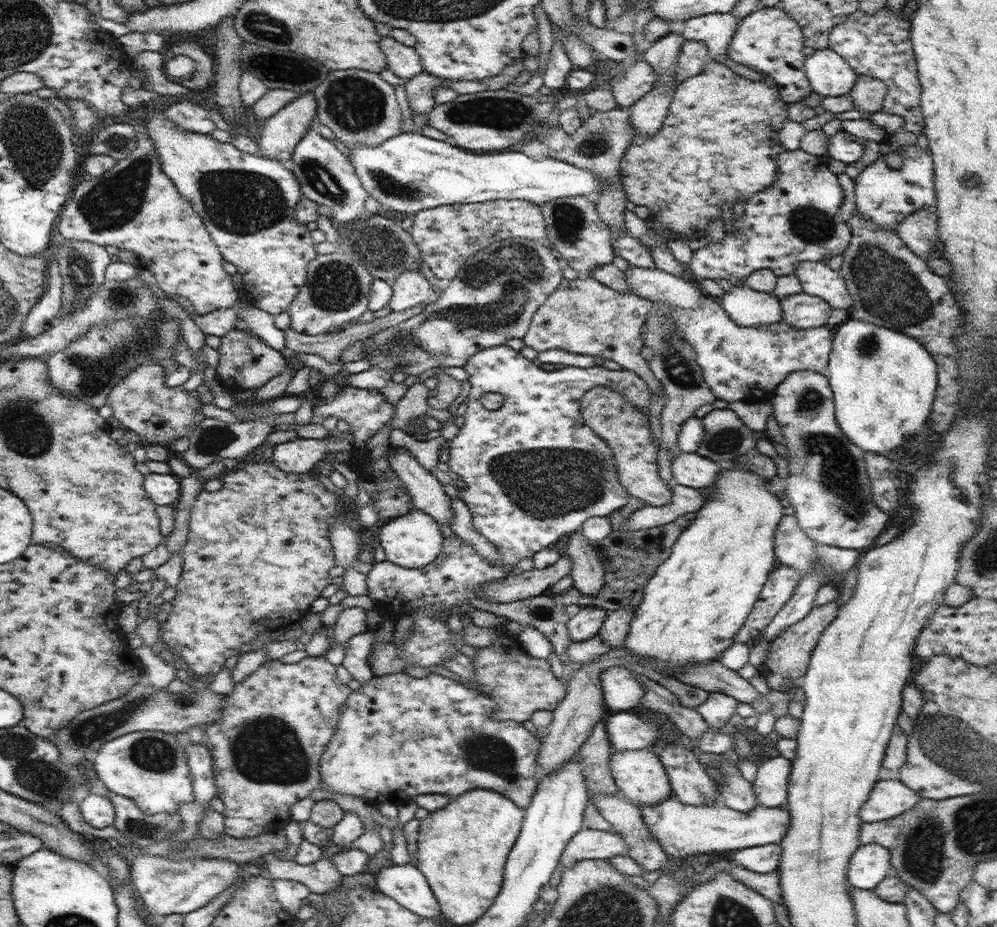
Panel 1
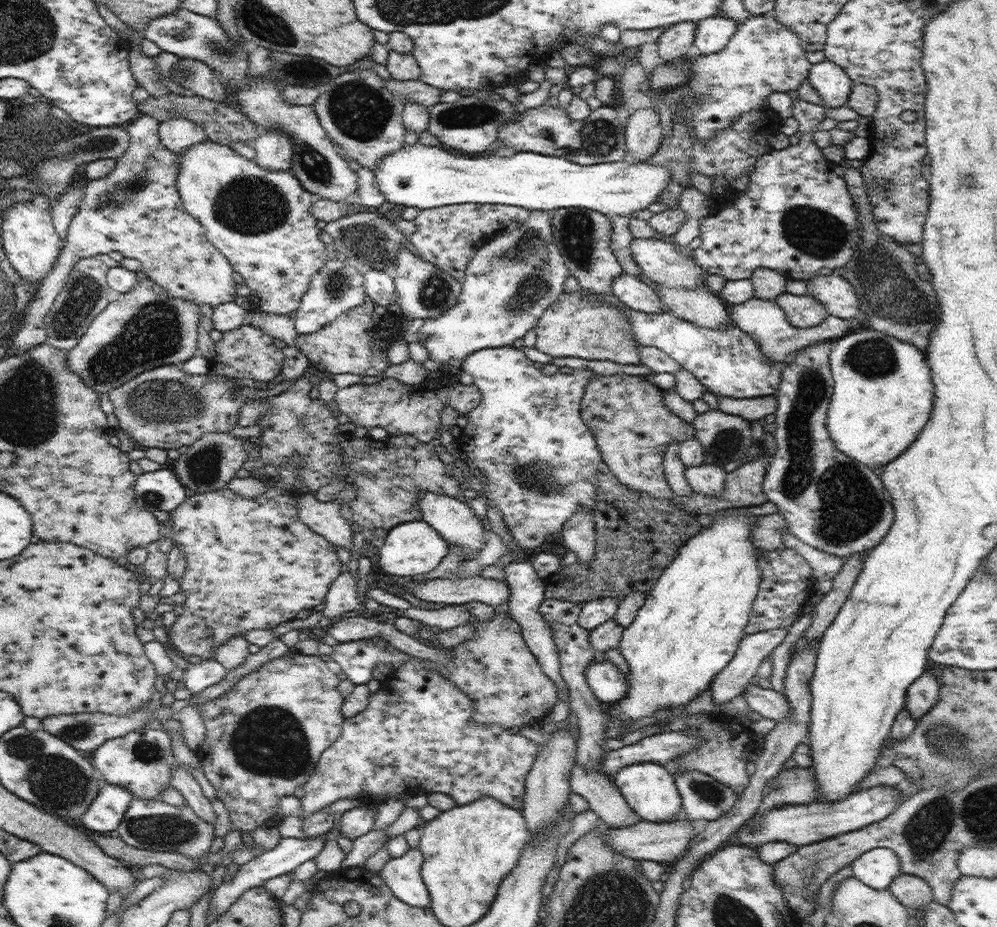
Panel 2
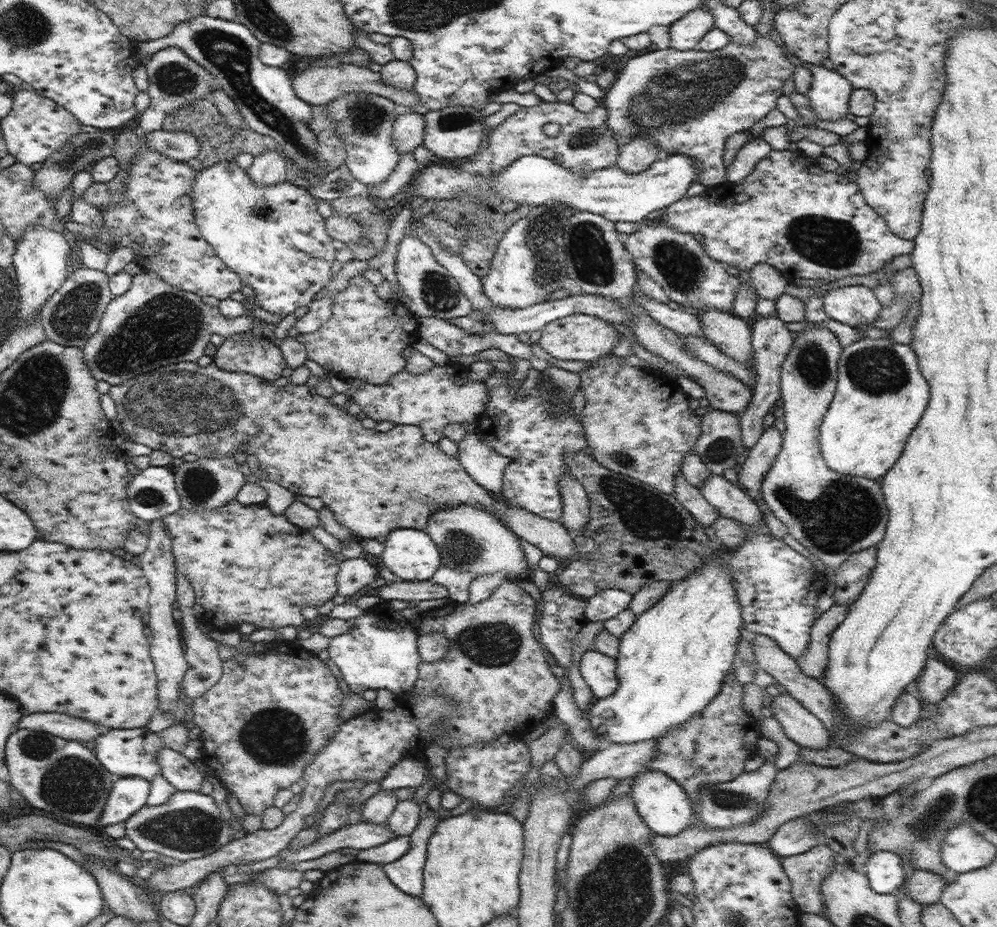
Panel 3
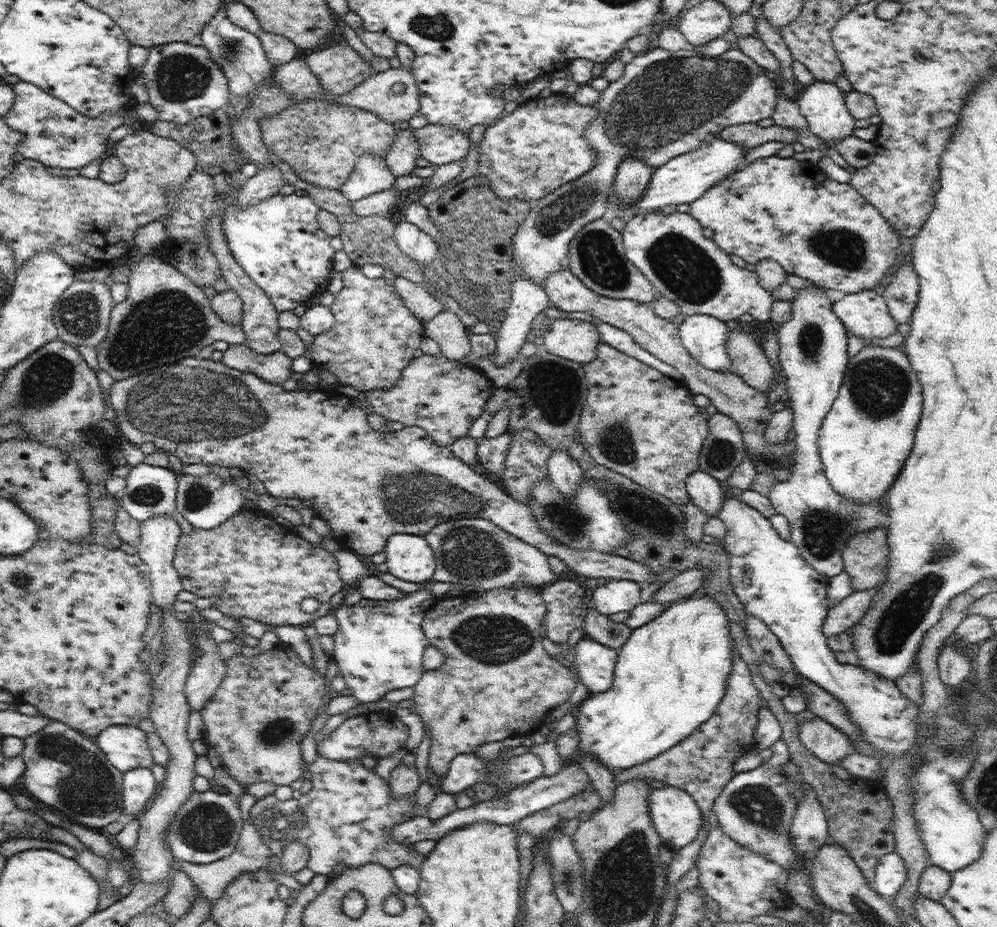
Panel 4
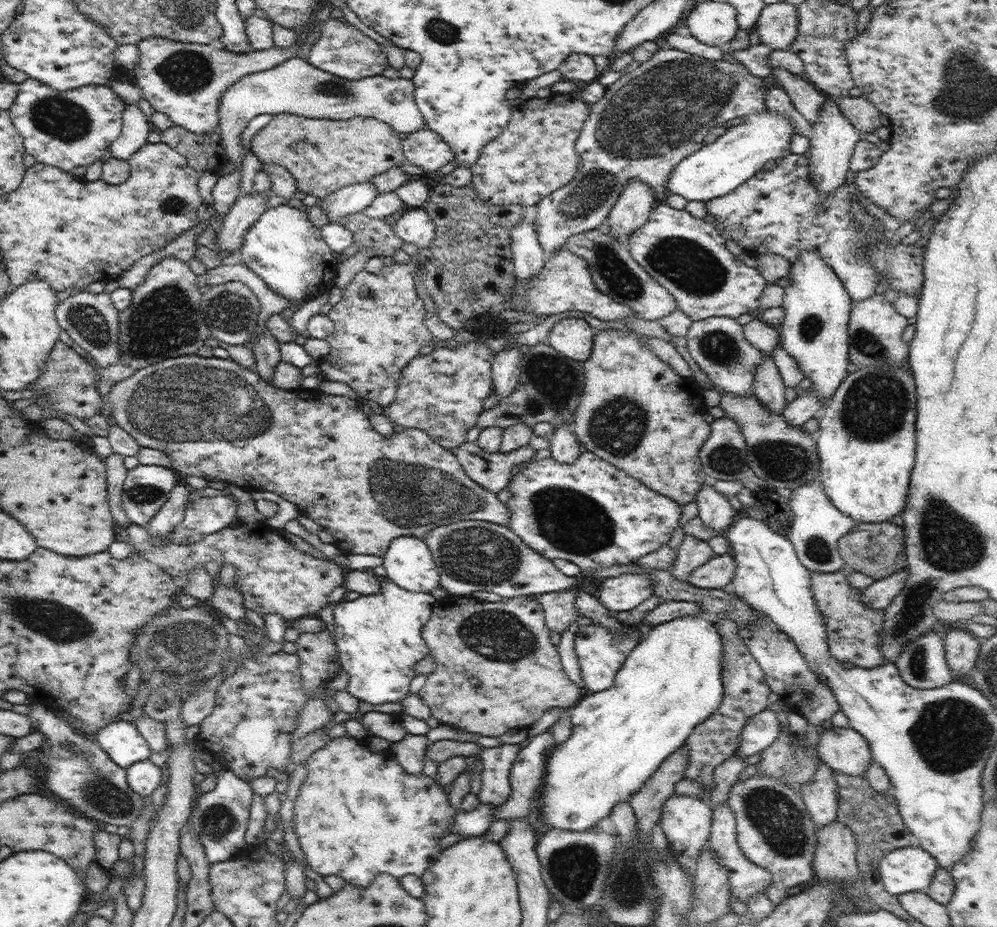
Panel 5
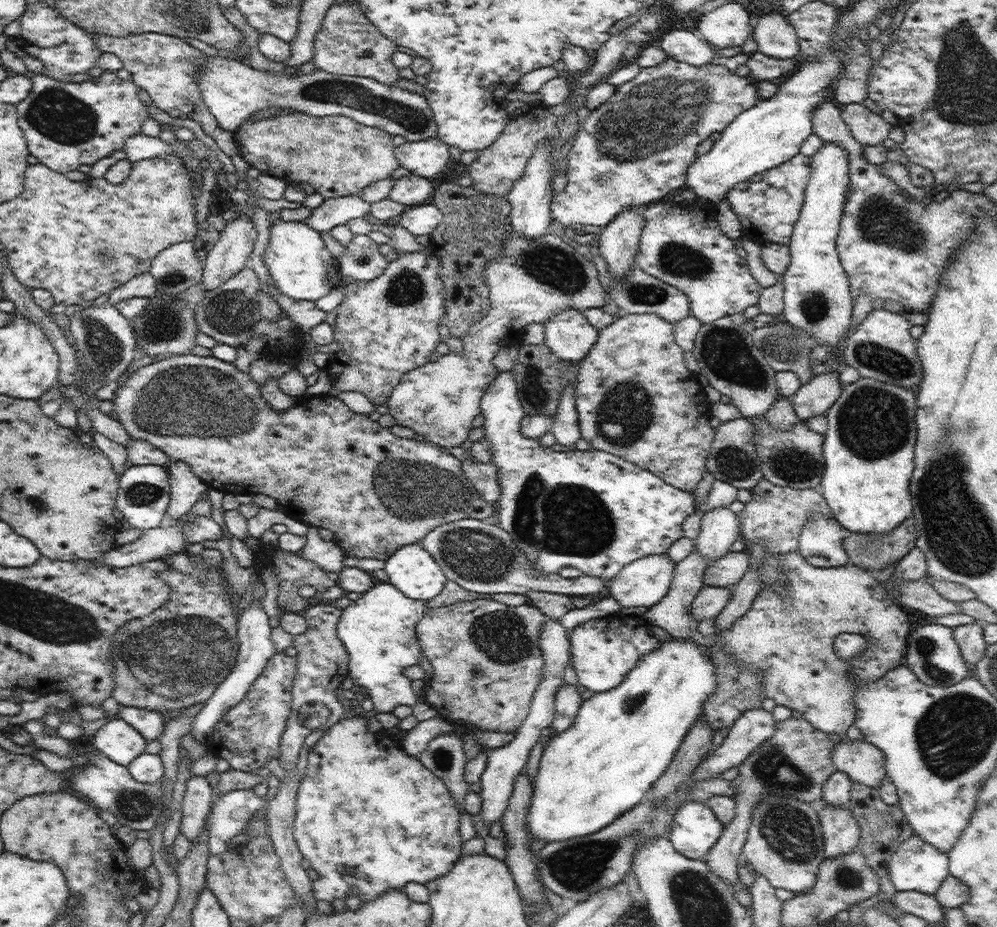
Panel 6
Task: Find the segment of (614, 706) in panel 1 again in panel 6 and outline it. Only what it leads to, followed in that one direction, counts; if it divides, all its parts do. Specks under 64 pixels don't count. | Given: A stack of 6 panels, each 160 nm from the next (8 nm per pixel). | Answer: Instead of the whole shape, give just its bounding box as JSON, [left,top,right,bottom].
[569,615,661,692]

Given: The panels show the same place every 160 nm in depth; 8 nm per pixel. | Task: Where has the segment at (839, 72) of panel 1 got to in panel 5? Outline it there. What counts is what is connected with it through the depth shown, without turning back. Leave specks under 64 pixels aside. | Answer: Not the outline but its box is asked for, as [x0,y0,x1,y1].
[809,94,861,196]

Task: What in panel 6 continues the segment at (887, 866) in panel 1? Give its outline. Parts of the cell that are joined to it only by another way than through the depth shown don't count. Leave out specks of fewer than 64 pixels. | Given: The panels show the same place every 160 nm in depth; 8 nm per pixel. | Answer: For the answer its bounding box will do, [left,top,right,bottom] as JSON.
[888,834,949,895]

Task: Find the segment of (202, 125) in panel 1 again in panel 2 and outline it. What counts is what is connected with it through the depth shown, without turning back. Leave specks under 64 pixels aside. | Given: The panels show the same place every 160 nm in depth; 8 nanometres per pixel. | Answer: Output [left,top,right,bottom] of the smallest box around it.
[158,117,206,155]

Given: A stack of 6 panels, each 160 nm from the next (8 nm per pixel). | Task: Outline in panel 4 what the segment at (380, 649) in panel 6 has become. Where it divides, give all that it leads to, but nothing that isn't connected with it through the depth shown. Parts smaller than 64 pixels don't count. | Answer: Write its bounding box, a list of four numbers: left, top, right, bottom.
[333,590,432,703]

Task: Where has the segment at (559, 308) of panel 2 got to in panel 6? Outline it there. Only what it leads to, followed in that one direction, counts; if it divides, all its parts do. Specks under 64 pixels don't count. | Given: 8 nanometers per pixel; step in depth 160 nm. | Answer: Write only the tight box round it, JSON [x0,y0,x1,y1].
[544,309,599,362]

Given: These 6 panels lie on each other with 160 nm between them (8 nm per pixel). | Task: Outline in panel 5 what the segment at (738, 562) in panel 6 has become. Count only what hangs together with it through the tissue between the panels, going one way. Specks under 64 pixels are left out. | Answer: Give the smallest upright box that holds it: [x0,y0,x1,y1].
[688,554,736,589]

